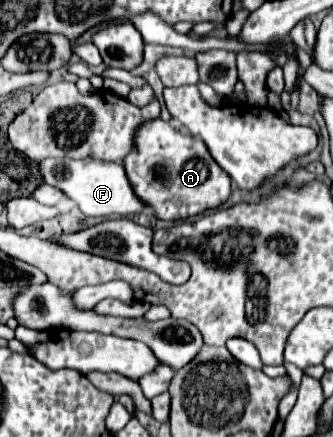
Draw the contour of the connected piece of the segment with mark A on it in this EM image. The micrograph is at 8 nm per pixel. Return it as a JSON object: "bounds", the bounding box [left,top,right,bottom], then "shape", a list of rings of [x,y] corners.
{"bounds":[123,119,231,221],"shape":[[[153,119],[137,129],[133,149],[123,159],[125,173],[137,197],[155,211],[157,219],[177,221],[207,209],[219,207],[231,195],[229,175],[213,161],[205,143],[179,129],[173,129],[163,119]]]}

